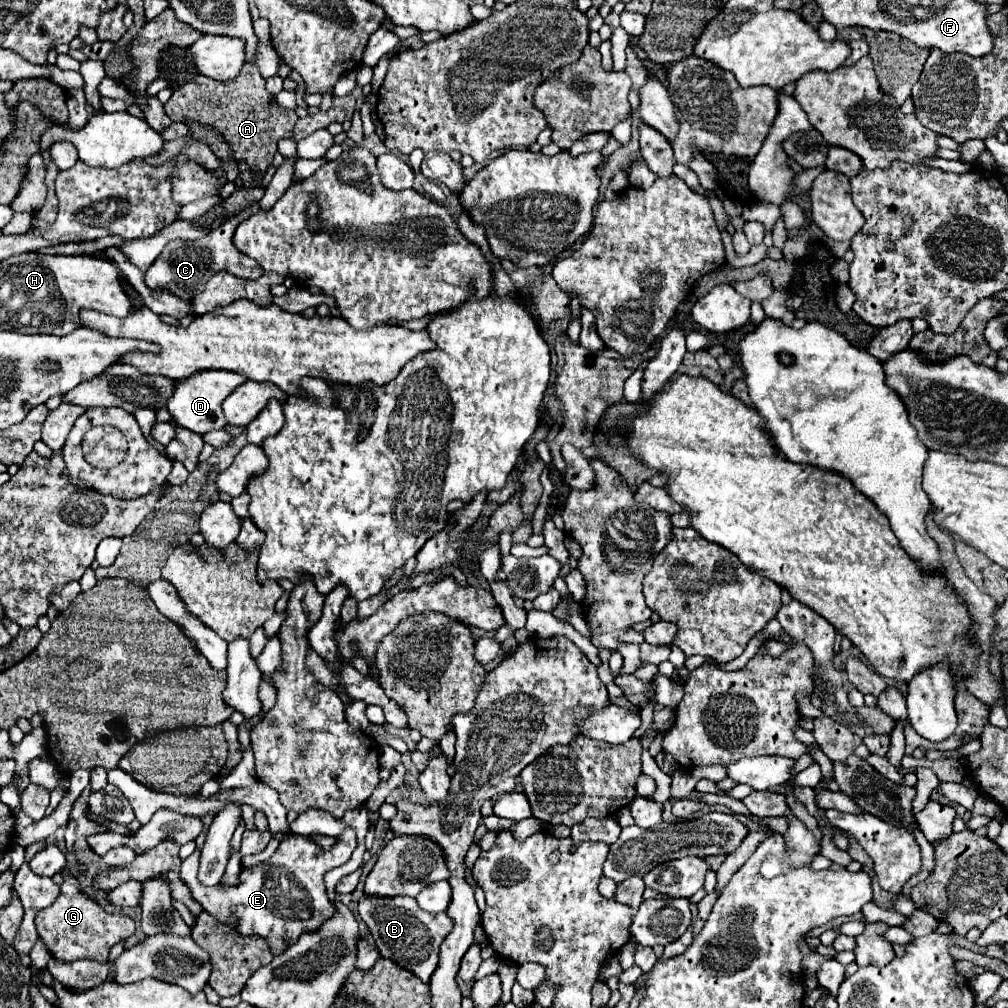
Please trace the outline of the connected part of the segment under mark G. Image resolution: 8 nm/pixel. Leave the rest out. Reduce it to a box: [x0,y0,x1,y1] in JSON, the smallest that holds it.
[39,870,135,964]

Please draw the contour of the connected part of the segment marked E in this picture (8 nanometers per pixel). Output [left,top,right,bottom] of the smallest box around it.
[180,826,357,956]

